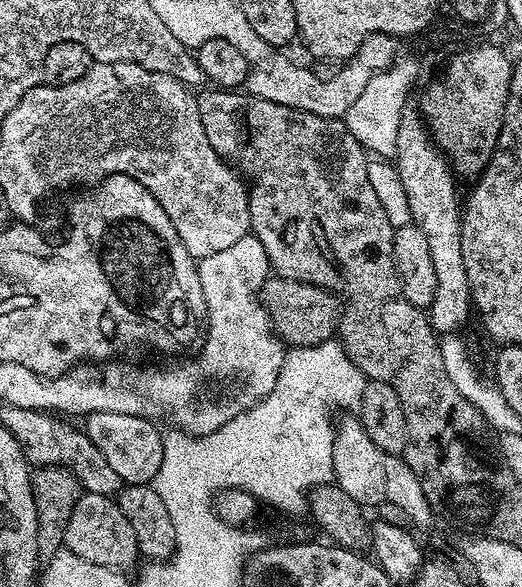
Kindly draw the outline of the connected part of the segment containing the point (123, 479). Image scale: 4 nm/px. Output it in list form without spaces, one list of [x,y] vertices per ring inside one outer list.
[[[95,411],[86,417],[86,430],[90,441],[102,449],[102,457],[118,473],[121,484],[151,484],[162,465],[164,437],[161,428],[156,428],[151,418],[130,413]]]

